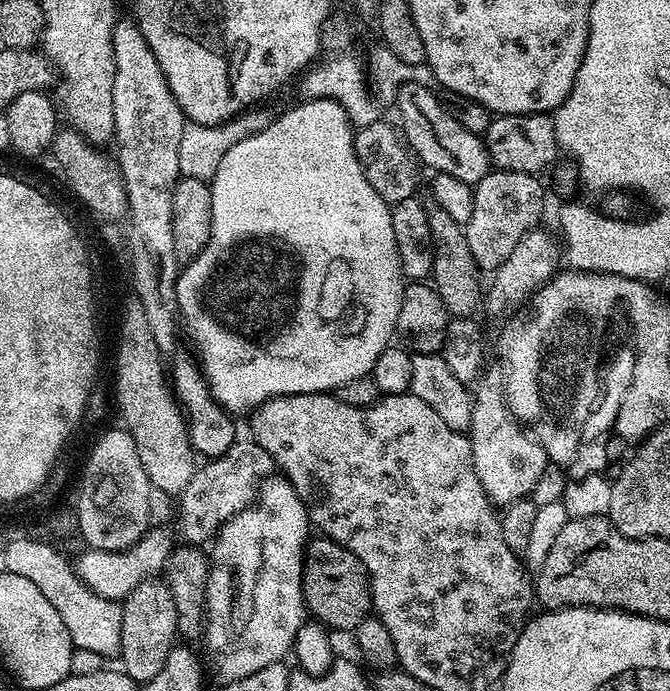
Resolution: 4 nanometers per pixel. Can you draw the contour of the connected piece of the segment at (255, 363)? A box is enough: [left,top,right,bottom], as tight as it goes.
[177,98,406,414]

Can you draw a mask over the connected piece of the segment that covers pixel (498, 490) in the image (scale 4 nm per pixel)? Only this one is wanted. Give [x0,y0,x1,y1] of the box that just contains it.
[466,379,550,506]

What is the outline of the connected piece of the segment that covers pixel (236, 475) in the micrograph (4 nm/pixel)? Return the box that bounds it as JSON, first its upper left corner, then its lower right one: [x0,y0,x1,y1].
[178,438,275,546]

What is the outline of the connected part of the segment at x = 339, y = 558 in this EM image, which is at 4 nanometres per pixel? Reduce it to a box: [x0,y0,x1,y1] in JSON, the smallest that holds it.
[302,538,373,633]

